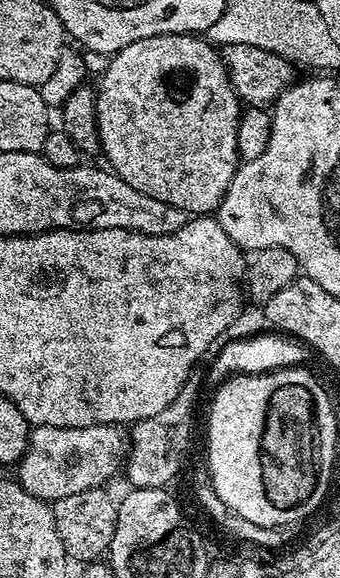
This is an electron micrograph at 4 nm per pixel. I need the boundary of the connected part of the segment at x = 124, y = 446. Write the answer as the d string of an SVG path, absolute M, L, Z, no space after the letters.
M105 423L104 425L88 425L87 427L34 427L22 460L16 464L17 482L24 490L32 493L32 497L53 501L72 497L72 493L84 493L84 489L106 487L114 474L121 472L128 454L128 435L121 426Z

